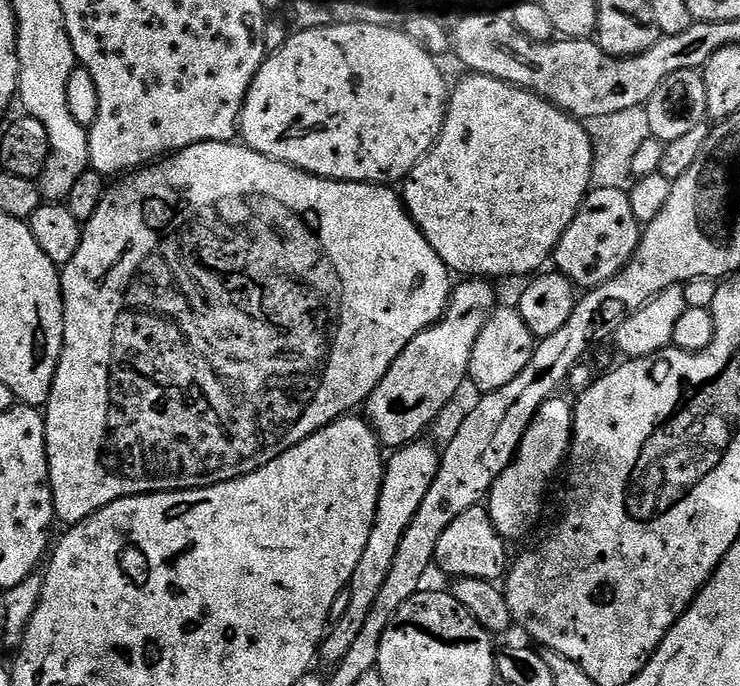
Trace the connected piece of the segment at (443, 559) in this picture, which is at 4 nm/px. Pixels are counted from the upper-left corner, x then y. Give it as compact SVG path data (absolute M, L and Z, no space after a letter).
M477 506L466 510L466 514L454 518L454 522L446 526L442 538L438 538L434 564L437 569L440 567L448 578L500 582L505 579L510 567L507 547L509 548L509 545L504 537L498 534L487 507Z

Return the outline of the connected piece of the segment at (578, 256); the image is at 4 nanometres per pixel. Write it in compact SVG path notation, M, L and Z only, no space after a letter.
M593 187L582 202L574 222L570 222L566 234L562 234L562 238L558 242L554 253L555 271L563 274L580 290L602 286L602 282L610 282L610 278L619 274L636 255L636 247L640 245L641 235L642 225L638 222L638 218L634 218L634 210L630 206L627 191L623 188L600 189Z

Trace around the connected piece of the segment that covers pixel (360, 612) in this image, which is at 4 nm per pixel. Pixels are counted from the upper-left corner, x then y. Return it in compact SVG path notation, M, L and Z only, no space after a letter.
M413 442L405 448L395 449L387 457L384 470L384 482L378 500L378 510L374 514L374 526L370 530L370 539L366 542L366 550L362 550L362 558L358 558L358 570L354 570L352 581L346 591L350 594L350 607L346 614L331 625L330 631L320 641L318 653L319 663L335 666L346 658L350 646L362 631L370 610L374 610L374 598L382 590L386 578L390 578L390 566L394 566L394 554L398 554L398 546L402 542L402 534L406 534L406 526L418 514L418 506L422 506L422 498L426 498L426 490L430 490L430 482L438 474L440 452L432 449L425 442Z

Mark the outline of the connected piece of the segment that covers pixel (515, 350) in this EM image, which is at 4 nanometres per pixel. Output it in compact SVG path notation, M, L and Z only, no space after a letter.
M497 307L492 317L482 326L482 334L478 334L478 342L474 342L474 350L468 367L468 380L483 394L502 390L502 386L510 386L522 370L526 370L526 362L536 353L537 337L532 335L530 326L522 322L522 314L515 307Z

